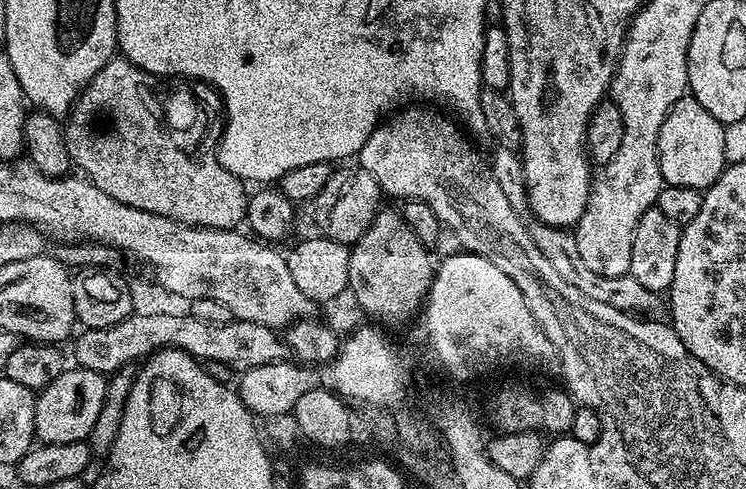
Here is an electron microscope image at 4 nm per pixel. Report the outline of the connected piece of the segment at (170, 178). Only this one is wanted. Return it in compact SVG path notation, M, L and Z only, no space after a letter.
M118 54L94 74L94 78L80 92L63 125L64 141L73 165L81 168L83 175L98 190L110 194L126 206L170 218L179 224L195 228L235 229L243 225L248 210L245 181L230 174L217 160L192 160L188 152L176 152L168 140L158 138L158 124L162 122L157 104L136 104L136 116L144 116L144 132L140 130L140 118L128 118L128 132L116 132L116 120L104 120L104 116L118 116L116 102L116 66Z

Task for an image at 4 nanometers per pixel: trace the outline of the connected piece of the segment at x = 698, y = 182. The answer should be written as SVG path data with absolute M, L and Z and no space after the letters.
M685 94L678 102L674 102L674 106L666 114L666 122L662 122L662 130L658 134L658 158L664 183L707 190L724 173L726 167L724 130L725 125L720 124L718 118L714 118L714 114L707 112L691 94Z

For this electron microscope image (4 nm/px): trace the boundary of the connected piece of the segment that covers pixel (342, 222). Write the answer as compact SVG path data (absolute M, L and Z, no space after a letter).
M340 166L333 171L330 182L322 186L315 200L311 201L310 208L317 226L320 227L317 228L319 235L351 246L358 238L362 238L362 234L366 234L372 224L382 204L382 193L374 176L366 169L359 166L344 167L348 166Z

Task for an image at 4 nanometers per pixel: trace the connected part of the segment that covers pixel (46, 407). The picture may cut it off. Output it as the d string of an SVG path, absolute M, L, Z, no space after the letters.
M79 366L69 367L61 376L54 378L50 386L39 389L34 410L36 440L41 444L87 440L90 430L94 430L98 410L102 410L107 389L108 380L101 373Z

